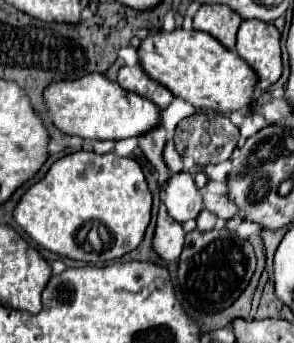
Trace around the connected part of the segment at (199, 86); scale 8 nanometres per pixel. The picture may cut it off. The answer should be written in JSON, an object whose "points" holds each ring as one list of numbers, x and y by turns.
{"points":[[175,29,173,33,167,31,159,31,159,33,149,33,141,45,139,45,139,59,141,59,141,67,145,69,145,73,155,79,157,83,161,83,163,87,167,87,175,97,181,97,185,101,189,101,195,109,211,109,223,115,229,115,231,111,237,109,249,109,253,105,253,91,257,87,257,73,231,49,223,47,215,37,207,35,205,31,185,31,185,29]]}

